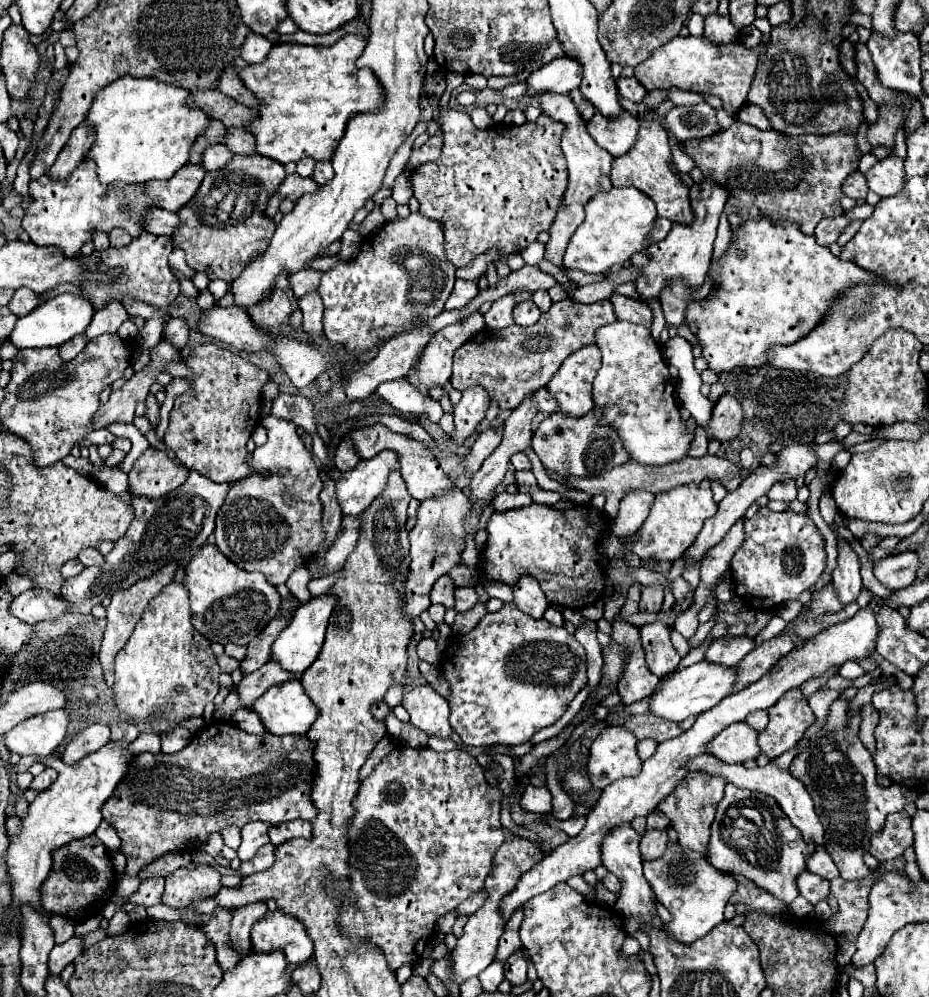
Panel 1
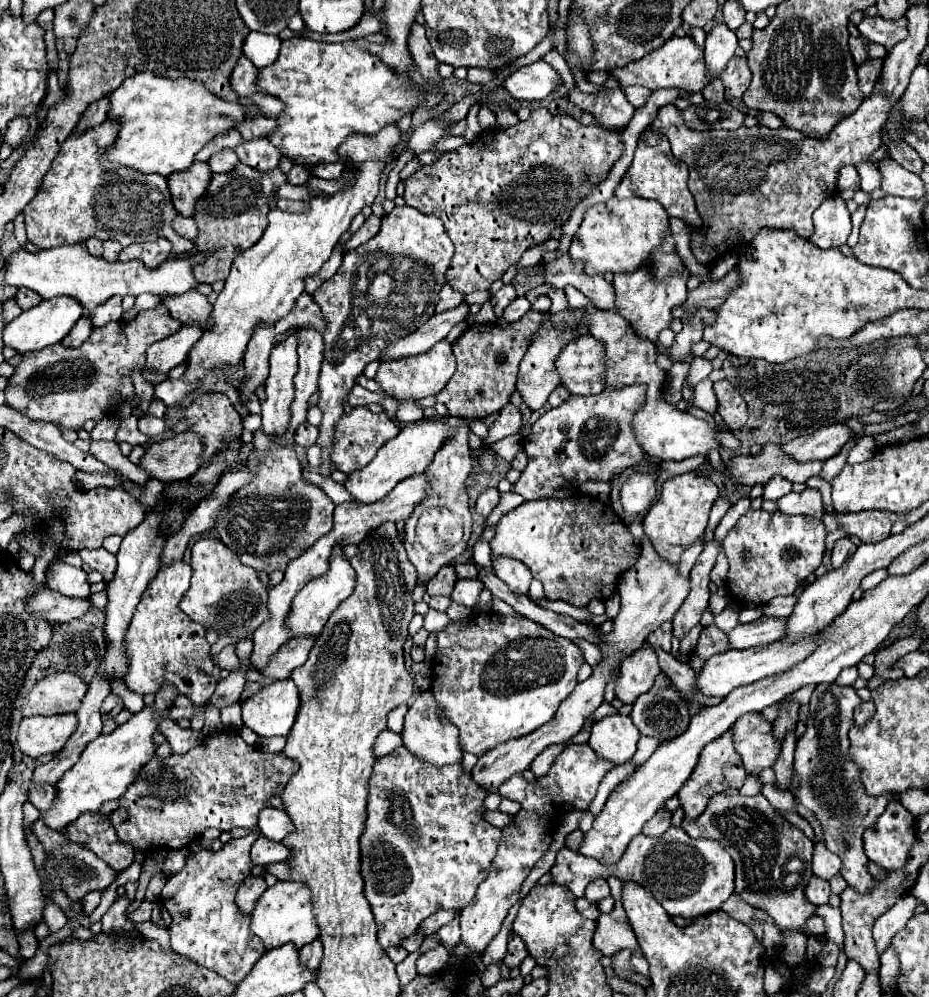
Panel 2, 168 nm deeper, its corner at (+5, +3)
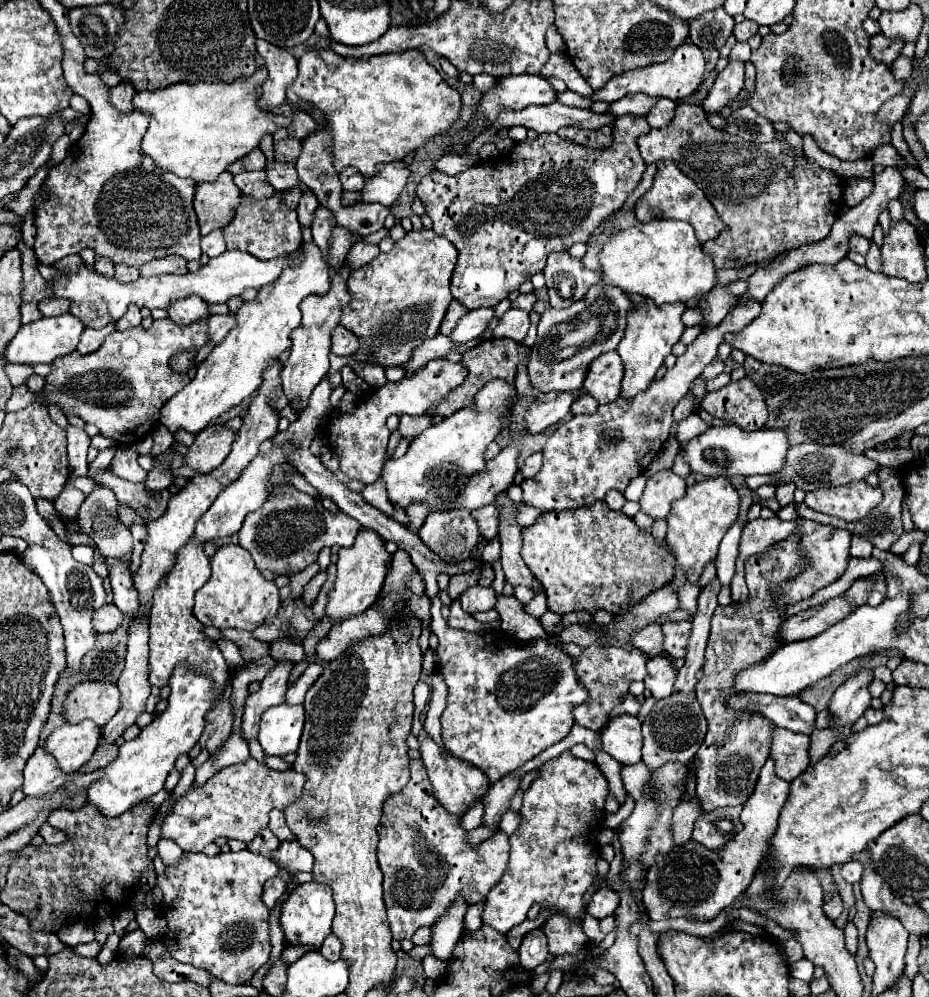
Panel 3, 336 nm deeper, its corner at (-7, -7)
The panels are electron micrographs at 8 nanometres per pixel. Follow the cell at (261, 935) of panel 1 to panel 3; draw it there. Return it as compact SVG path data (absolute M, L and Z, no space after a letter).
M302 883L282 905L282 929L288 945L312 945L320 947L326 939L326 935L332 931L332 919L334 919L334 899L332 889L322 883Z

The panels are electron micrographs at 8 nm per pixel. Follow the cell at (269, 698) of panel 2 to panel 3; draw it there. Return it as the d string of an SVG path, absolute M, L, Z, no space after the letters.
M280 705L264 711L260 721L258 741L266 755L284 757L296 753L304 727L302 705Z

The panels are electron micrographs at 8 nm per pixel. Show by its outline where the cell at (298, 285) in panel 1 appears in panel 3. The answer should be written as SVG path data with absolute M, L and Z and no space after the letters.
M362 239L360 241L356 241L354 245L352 245L352 249L350 249L350 253L348 253L348 267L350 269L360 269L360 267L364 267L370 259L374 259L376 255L380 253L380 249L378 249L378 245L372 245L372 243L364 243Z

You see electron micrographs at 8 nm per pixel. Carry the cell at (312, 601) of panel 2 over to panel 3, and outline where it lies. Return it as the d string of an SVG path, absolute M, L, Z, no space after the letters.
M362 527L358 531L356 543L348 549L340 549L338 555L340 555L340 559L336 563L338 579L336 579L334 589L328 595L328 605L326 605L326 615L332 617L334 623L346 619L348 615L366 611L378 599L384 577L388 573L388 563L392 559L392 553L386 551L384 539L376 531L366 529L366 527Z

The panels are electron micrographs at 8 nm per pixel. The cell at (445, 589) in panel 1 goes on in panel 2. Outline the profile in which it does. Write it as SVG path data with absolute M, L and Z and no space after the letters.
M446 565L444 569L440 569L440 573L436 573L436 577L432 577L432 581L426 583L426 593L428 593L430 597L436 597L436 595L450 597L456 579L458 579L458 577L456 577L456 573L454 573L454 567L452 567L452 565Z

